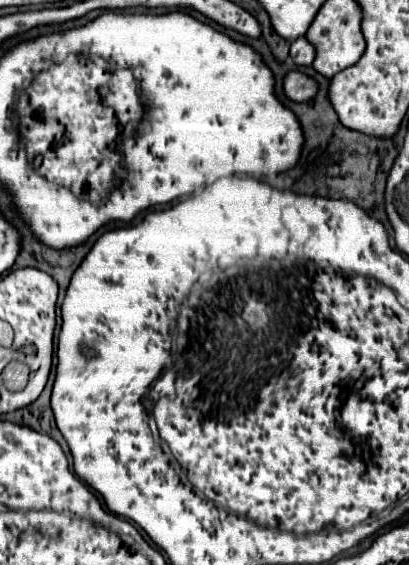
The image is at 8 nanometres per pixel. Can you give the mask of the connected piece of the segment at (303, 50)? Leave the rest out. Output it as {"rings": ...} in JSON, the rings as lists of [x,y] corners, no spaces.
{"rings":[[[305,36],[293,40],[293,44],[291,44],[291,58],[299,66],[313,64],[313,60],[315,60],[315,48],[313,48],[313,44]]]}

